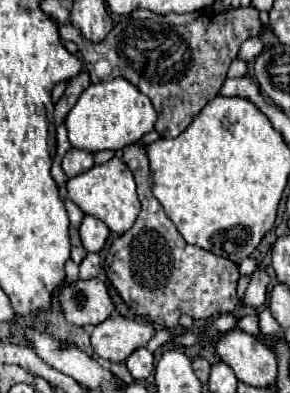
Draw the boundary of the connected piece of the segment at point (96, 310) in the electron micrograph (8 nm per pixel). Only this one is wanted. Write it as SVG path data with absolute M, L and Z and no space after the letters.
M100 278L78 280L74 286L62 286L58 292L62 312L76 326L96 326L114 314L114 302Z

